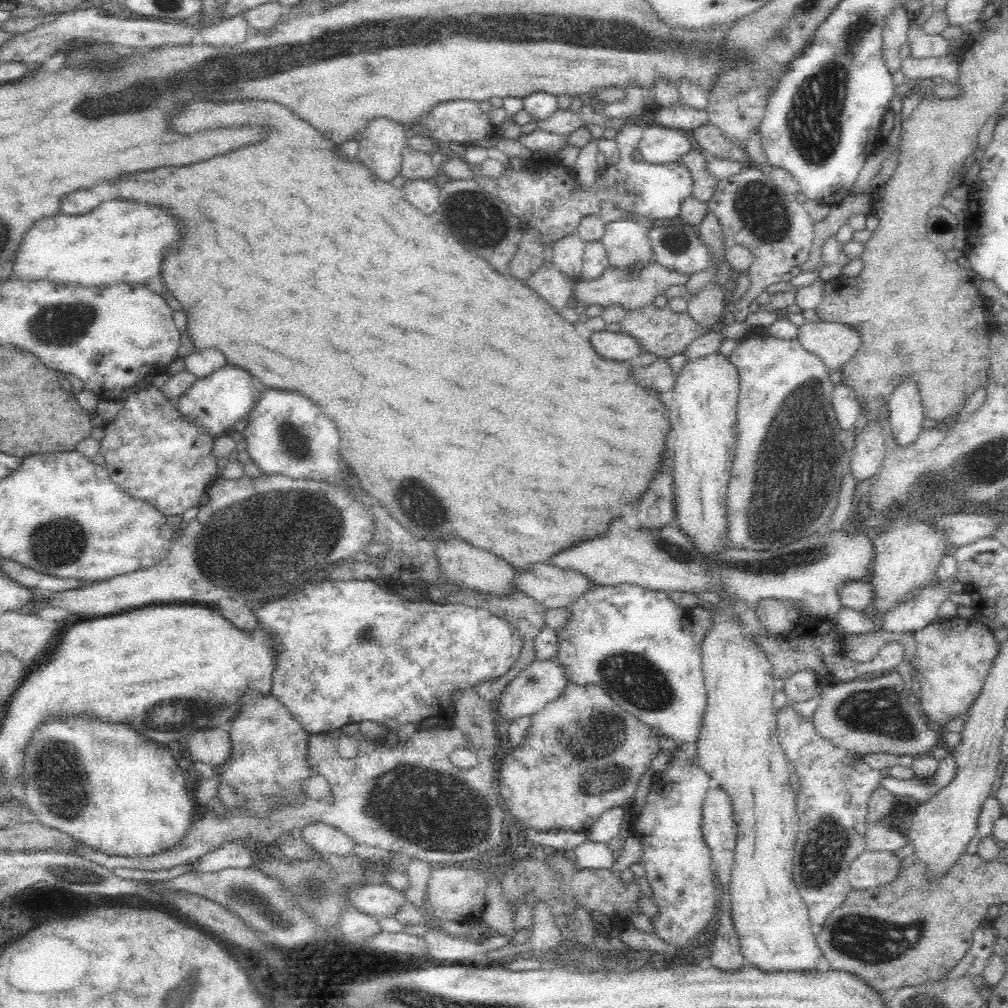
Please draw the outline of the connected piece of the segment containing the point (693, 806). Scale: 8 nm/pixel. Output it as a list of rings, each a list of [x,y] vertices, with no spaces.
[[[678,752],[671,756],[672,766],[668,772],[654,777],[648,804],[636,824],[636,836],[644,839],[644,856],[640,863],[646,868],[646,880],[662,909],[662,918],[652,920],[656,936],[687,949],[688,944],[695,944],[699,933],[706,930],[716,906],[710,855],[700,833],[702,800],[709,790],[706,786],[710,778],[698,767],[696,760],[688,761]]]

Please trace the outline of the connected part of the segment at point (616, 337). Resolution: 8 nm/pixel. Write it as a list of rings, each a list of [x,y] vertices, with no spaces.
[[[603,329],[591,334],[590,341],[605,358],[631,360],[642,352],[640,339],[622,330]]]

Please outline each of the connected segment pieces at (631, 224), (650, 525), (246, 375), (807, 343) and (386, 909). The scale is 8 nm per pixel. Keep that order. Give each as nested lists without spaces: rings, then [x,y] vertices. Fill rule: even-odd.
[[[616,220],[606,226],[601,243],[607,252],[609,268],[629,276],[642,276],[642,270],[657,264],[649,230],[634,220]]]
[[[664,476],[658,484],[654,494],[644,498],[644,504],[638,508],[638,530],[664,530],[676,521],[675,492],[672,480]]]
[[[226,363],[210,374],[199,376],[196,382],[178,398],[178,401],[188,417],[203,423],[212,434],[220,437],[231,433],[232,426],[236,426],[240,420],[248,419],[267,389],[266,384],[258,380],[251,370],[238,364]]]
[[[824,319],[801,324],[797,336],[804,348],[819,354],[831,371],[849,362],[864,340],[856,326]]]
[[[383,883],[362,886],[352,894],[352,898],[360,912],[373,915],[379,920],[388,916],[395,917],[409,902],[405,891]]]

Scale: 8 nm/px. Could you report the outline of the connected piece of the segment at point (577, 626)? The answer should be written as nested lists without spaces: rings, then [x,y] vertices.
[[[617,585],[617,586],[600,586],[596,588],[590,595],[587,595],[580,602],[576,602],[574,606],[569,607],[572,610],[570,622],[566,624],[566,628],[559,632],[560,635],[560,650],[556,657],[560,657],[568,669],[572,671],[572,682],[574,683],[592,683],[602,686],[620,705],[620,707],[635,714],[640,720],[646,724],[659,730],[660,734],[666,738],[672,738],[677,742],[678,747],[686,742],[696,742],[700,738],[700,730],[704,720],[704,714],[708,704],[708,694],[702,668],[701,649],[698,648],[691,637],[692,630],[690,629],[690,614],[689,608],[678,606],[674,602],[670,602],[666,598],[666,594],[660,591],[652,591],[644,589],[637,585]]]

